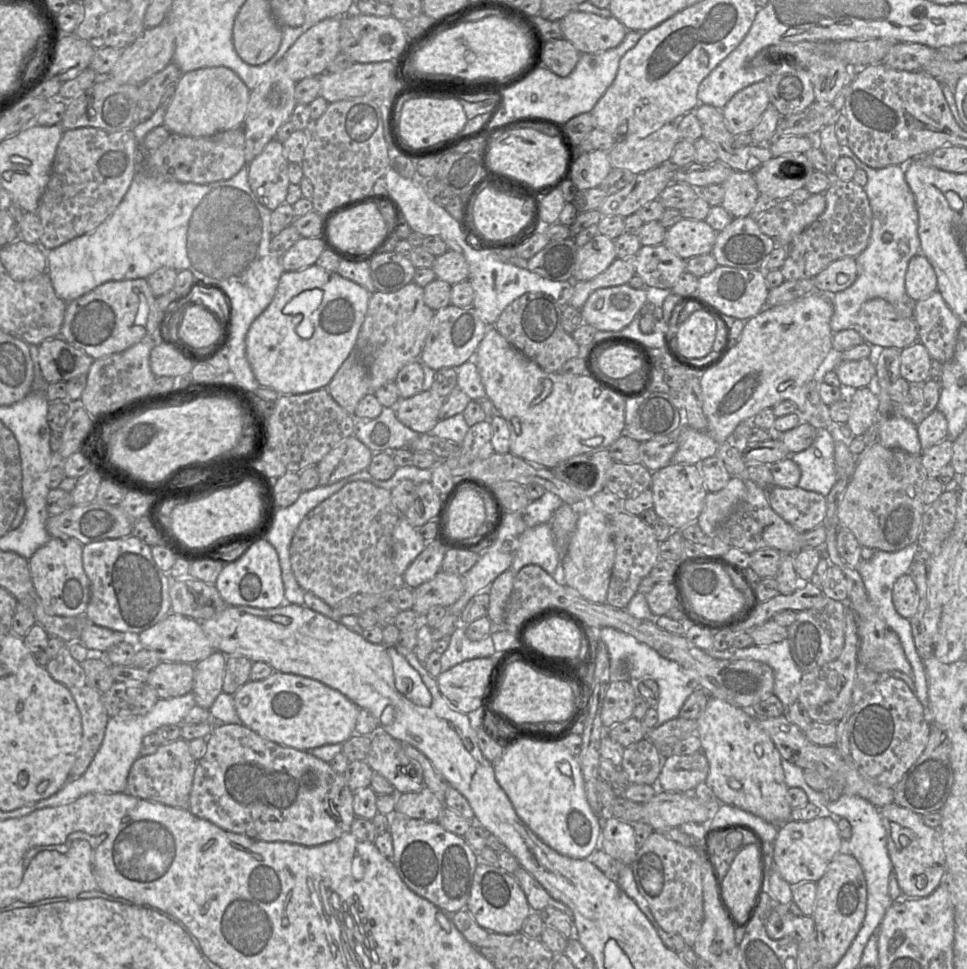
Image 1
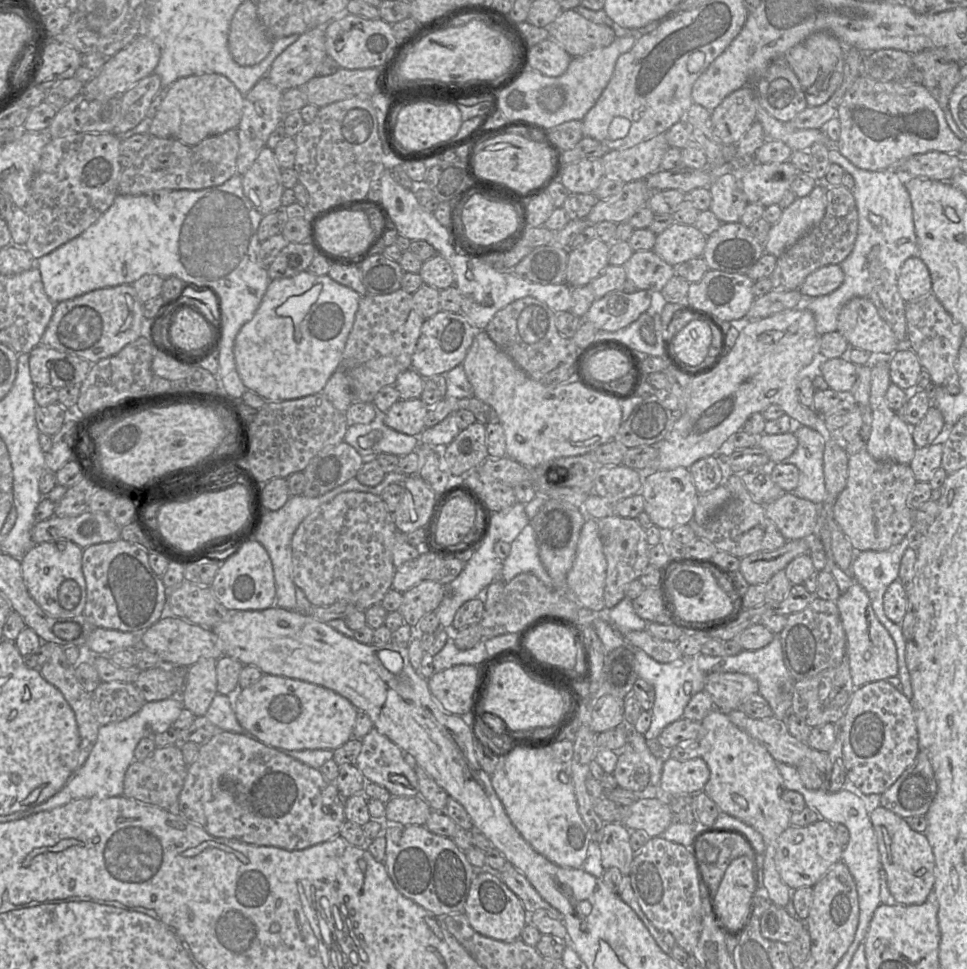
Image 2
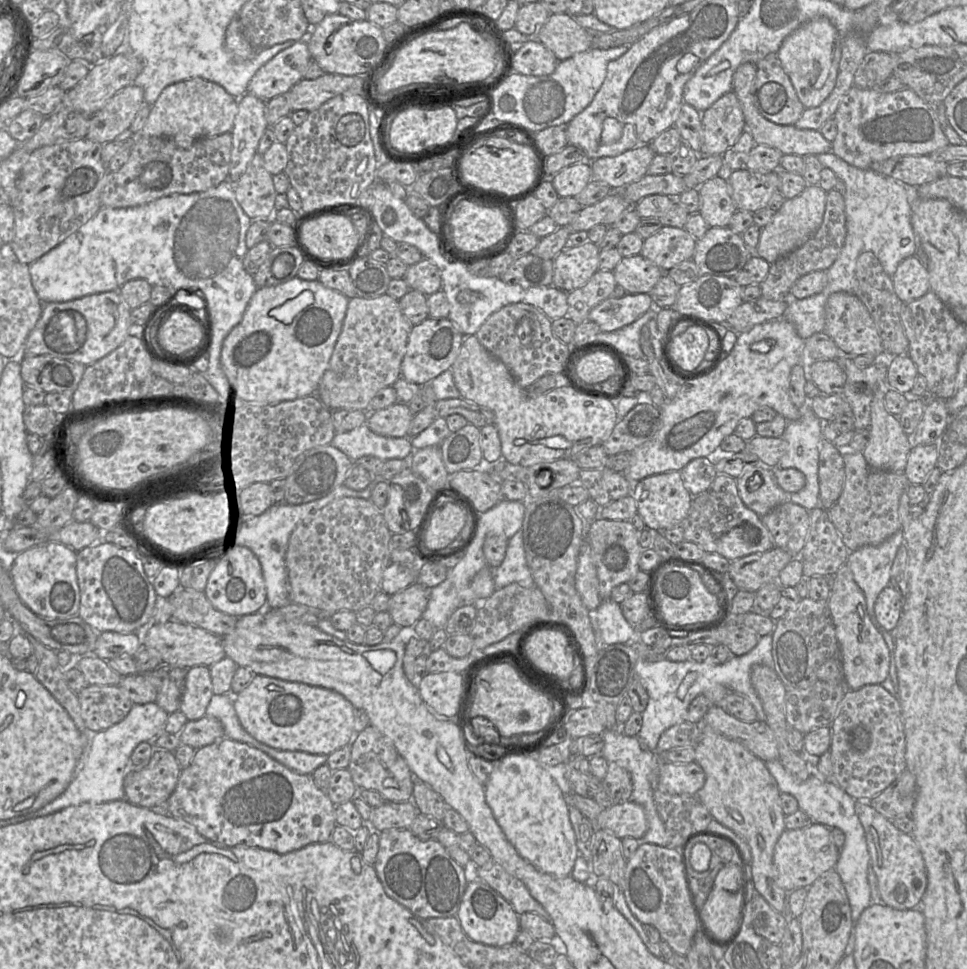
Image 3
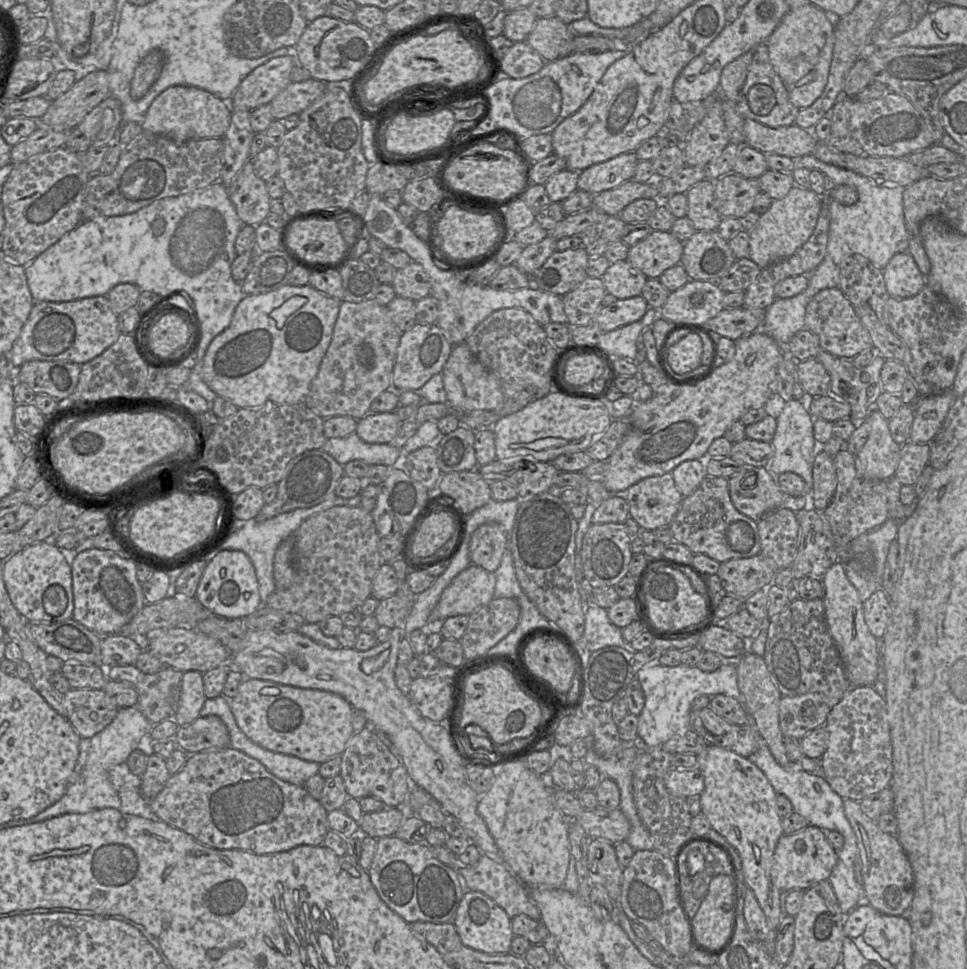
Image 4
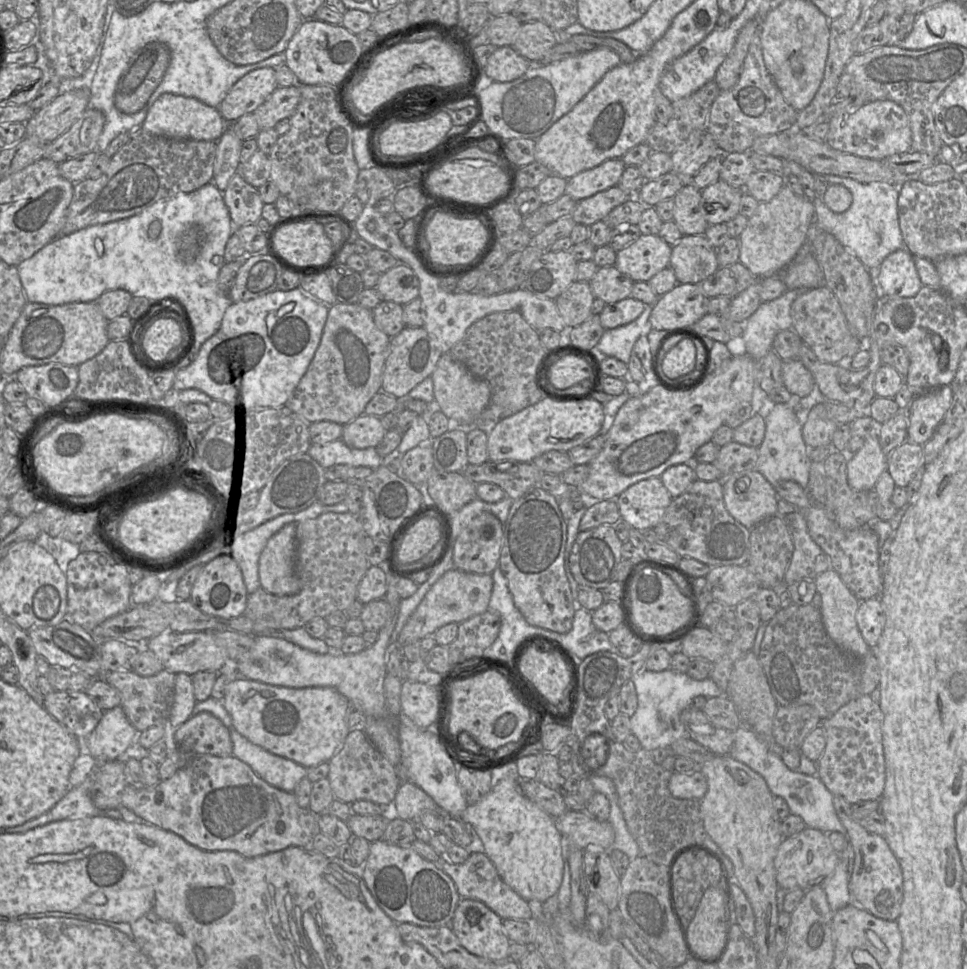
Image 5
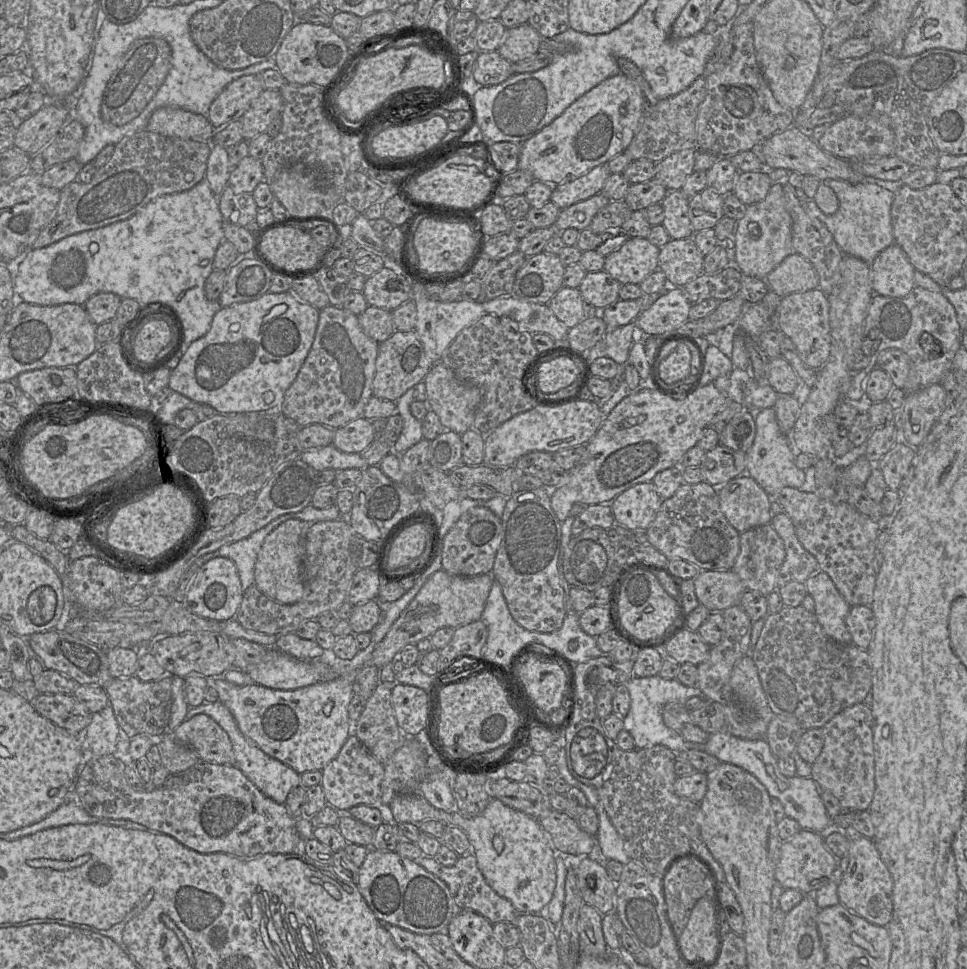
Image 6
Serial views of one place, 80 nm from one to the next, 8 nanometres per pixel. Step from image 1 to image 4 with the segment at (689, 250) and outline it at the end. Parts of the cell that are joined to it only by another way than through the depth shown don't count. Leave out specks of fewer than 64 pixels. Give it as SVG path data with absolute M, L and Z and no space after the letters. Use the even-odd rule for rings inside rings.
M652 231L629 247L626 260L648 279L658 278L665 270L680 263L683 242L670 231Z

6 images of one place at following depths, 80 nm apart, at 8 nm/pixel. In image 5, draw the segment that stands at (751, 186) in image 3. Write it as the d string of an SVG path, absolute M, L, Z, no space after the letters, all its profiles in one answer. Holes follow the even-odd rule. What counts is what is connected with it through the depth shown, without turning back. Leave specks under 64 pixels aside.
M722 180L701 190L705 218L709 225L726 223L739 214L743 188L735 188Z

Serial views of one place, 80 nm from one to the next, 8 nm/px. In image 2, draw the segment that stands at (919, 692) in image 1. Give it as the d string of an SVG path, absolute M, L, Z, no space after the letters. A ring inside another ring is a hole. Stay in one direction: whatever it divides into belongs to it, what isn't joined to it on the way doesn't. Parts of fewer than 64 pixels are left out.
M913 535L906 536L900 543L890 547L884 551L860 551L857 552L855 558L851 564L851 573L857 583L859 583L867 592L873 610L879 619L879 621L884 625L884 627L888 630L890 635L892 636L896 648L897 648L897 655L898 655L898 674L897 677L899 678L902 690L901 692L911 700L912 698L912 687L911 687L911 680L910 674L907 668L906 663L906 642L905 638L902 633L902 629L900 625L892 622L884 611L883 606L883 598L884 594L888 588L888 586L893 583L896 579L899 579L899 570L902 557L906 551L906 549L911 546L913 543Z

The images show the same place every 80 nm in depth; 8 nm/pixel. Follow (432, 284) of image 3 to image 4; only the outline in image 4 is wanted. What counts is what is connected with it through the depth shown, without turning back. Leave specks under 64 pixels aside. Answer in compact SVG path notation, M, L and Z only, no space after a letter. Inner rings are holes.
M412 261L404 268L397 269L397 273L390 283L397 297L418 301L431 293L430 277L425 269Z

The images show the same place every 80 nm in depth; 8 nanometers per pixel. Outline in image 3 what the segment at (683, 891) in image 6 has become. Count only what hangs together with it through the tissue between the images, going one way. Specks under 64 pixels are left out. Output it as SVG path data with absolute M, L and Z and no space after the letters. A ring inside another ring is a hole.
M696 834L683 850L689 890L699 913L718 872L728 865L743 866L743 861L738 848L725 837Z

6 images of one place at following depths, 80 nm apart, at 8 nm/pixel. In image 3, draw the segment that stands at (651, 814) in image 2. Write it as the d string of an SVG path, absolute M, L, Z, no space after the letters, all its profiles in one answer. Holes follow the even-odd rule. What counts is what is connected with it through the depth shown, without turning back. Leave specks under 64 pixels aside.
M632 801L605 808L593 823L596 829L608 830L619 839L639 839L648 829L643 806Z

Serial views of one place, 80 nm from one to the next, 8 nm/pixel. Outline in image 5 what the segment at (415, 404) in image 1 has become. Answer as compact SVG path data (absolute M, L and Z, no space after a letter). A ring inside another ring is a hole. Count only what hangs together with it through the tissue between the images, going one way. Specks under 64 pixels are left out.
M363 414L343 425L341 439L351 448L366 449L376 447L386 432L380 417Z

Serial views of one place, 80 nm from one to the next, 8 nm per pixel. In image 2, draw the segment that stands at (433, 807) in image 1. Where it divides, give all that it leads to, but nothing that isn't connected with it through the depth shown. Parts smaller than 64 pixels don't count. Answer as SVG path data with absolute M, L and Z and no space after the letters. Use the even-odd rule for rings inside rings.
M420 796L392 797L385 806L386 824L424 825L432 813L428 803Z

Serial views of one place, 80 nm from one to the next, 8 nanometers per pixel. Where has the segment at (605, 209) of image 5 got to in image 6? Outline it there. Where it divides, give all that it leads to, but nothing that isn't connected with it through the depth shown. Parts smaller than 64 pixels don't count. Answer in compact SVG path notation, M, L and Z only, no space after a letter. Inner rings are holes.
M598 193L586 200L561 209L553 225L558 230L575 228L581 231L588 228L597 212L610 202L611 200L607 196Z

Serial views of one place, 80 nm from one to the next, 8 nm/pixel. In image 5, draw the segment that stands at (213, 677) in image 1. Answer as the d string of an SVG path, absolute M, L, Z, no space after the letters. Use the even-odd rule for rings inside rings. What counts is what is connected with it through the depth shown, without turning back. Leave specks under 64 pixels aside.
M181 672L176 674L173 704L168 725L175 729L185 723L192 715L196 704L191 675Z

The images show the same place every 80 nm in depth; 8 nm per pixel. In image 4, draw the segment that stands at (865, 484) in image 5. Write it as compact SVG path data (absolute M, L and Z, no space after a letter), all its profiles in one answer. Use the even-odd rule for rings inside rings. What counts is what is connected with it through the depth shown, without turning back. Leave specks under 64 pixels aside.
M872 409L866 420L870 431L865 444L855 455L856 471L866 479L888 480L895 475L901 445L893 440L889 420L878 409Z

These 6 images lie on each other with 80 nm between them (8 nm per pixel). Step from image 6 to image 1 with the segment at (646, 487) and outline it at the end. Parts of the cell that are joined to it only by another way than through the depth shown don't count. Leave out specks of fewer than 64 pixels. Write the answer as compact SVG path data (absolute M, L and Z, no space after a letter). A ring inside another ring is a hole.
M670 463L656 471L652 471L652 480L649 489L653 494L653 509L660 520L664 520L675 530L696 522L706 495L699 469L695 464Z

